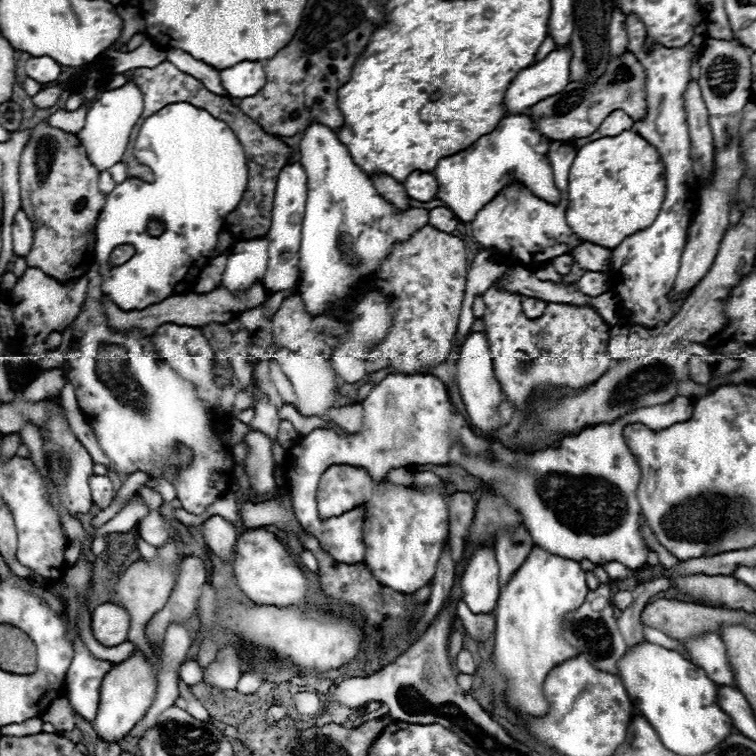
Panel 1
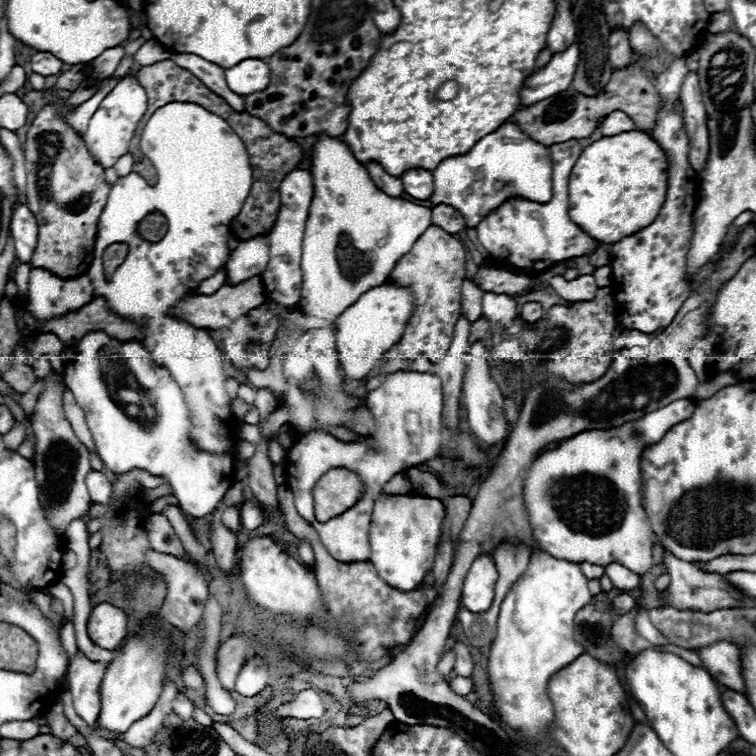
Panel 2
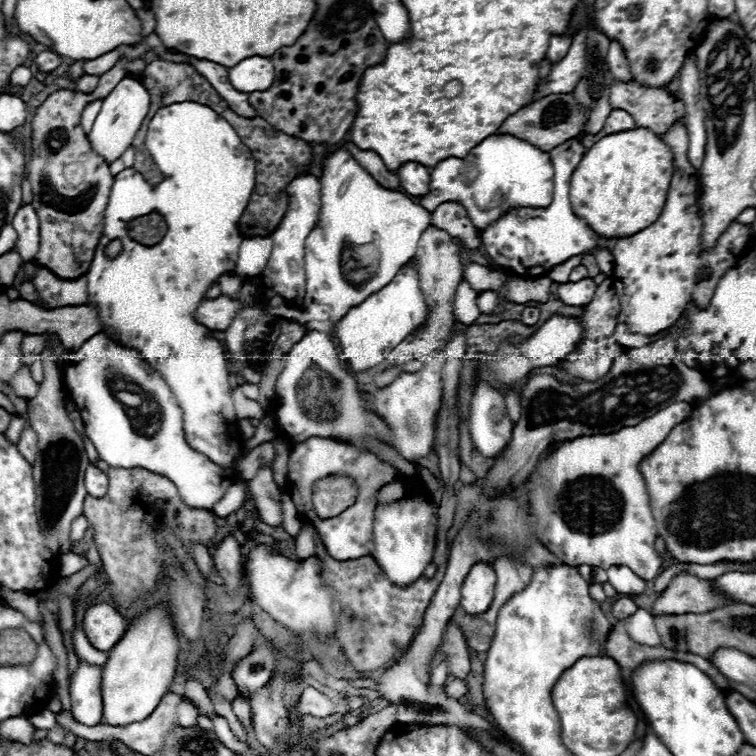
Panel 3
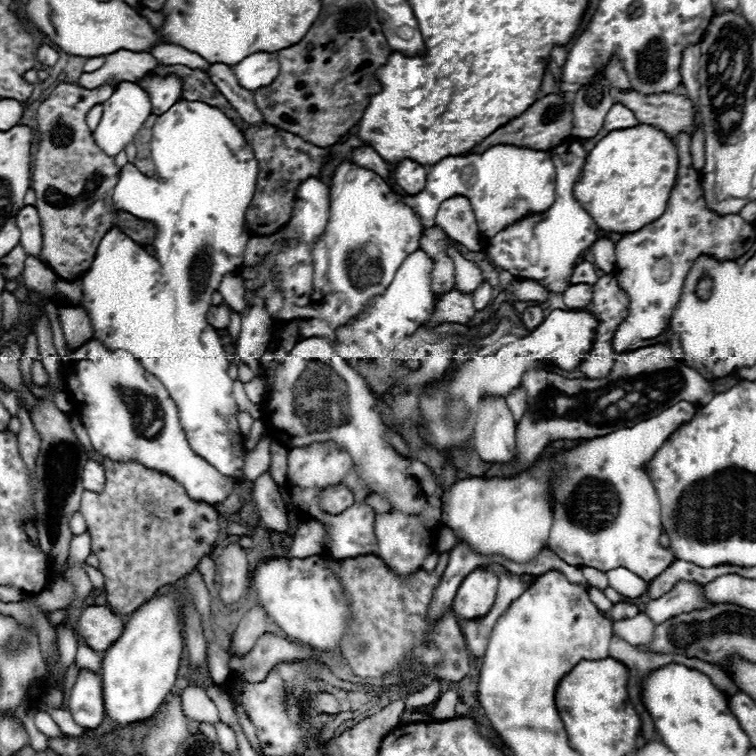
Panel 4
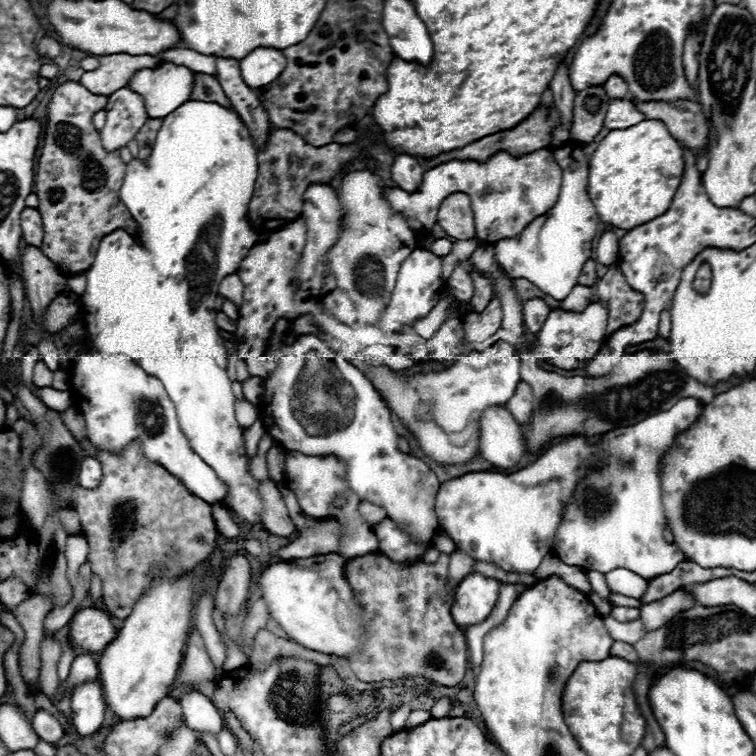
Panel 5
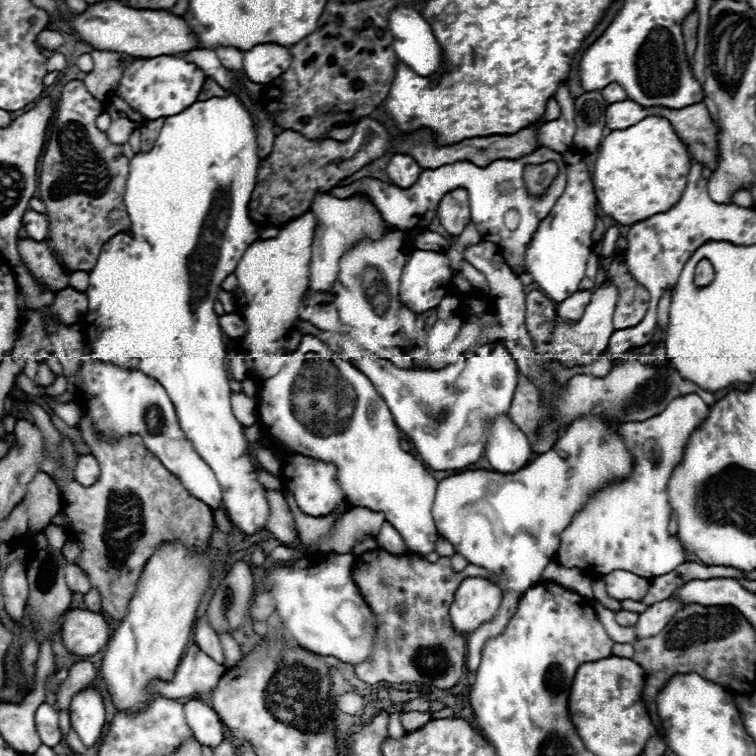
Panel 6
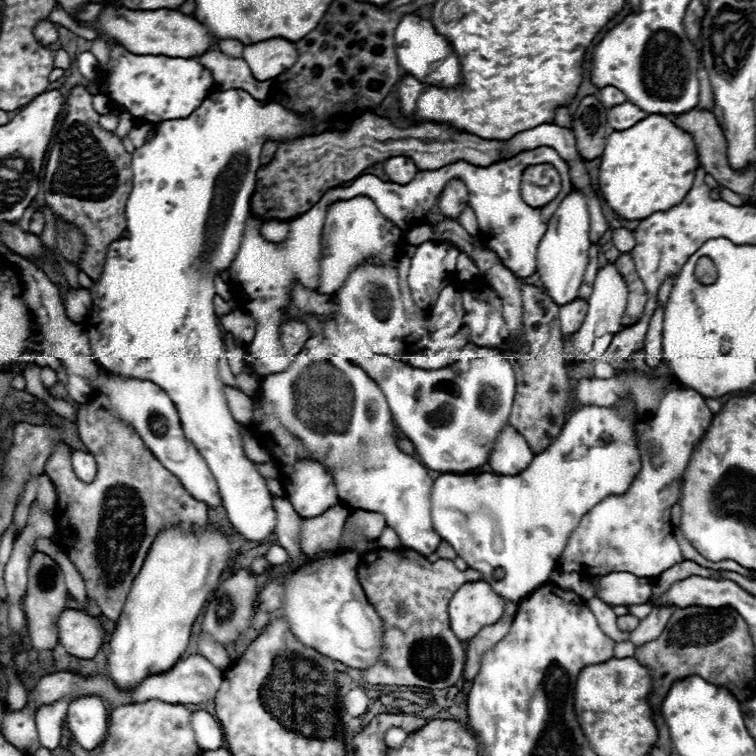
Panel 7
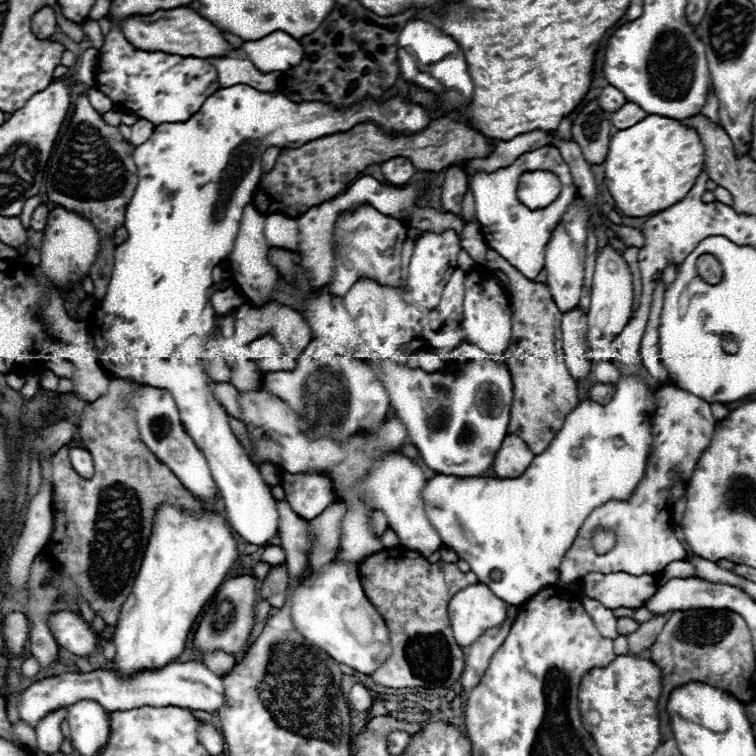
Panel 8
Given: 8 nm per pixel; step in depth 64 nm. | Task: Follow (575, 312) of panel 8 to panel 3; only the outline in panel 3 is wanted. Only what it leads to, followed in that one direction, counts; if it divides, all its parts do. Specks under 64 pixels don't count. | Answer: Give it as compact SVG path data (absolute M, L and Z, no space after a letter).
M582 278L580 282L566 282L566 284L556 284L558 298L564 304L570 306L584 306L594 298L596 282L592 278Z

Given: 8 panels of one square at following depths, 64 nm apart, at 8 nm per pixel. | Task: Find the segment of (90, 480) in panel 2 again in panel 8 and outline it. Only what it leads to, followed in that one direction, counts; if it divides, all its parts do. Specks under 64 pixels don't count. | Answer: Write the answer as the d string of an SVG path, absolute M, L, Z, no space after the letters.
M70 448L70 462L72 462L72 468L82 478L90 480L94 476L94 460L92 460L88 450L84 450L84 448Z

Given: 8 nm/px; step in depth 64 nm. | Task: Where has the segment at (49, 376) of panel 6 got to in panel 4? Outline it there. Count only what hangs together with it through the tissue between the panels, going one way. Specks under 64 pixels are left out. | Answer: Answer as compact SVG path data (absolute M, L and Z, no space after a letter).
M36 360L36 362L32 364L32 382L38 384L38 386L44 386L44 384L48 382L48 378L46 378L46 370L44 370L44 366L42 366L40 360Z

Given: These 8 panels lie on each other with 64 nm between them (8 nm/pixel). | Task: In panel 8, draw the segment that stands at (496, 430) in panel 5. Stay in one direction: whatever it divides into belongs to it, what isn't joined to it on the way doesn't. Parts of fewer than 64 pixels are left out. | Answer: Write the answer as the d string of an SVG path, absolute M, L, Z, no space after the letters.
M506 434L492 468L500 478L516 478L532 464L532 460L534 454L526 446L526 442L522 442L522 438L518 438L516 434Z

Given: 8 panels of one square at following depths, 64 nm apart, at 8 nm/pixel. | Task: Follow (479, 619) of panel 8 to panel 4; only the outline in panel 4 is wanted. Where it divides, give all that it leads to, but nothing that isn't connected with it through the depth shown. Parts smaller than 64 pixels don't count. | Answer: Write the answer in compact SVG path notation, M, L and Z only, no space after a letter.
M484 568L474 570L474 574L468 574L458 588L458 598L454 598L454 614L474 620L484 614L494 604L498 588L498 576L494 572L488 572Z

